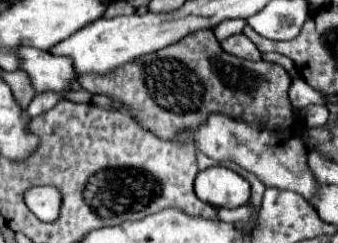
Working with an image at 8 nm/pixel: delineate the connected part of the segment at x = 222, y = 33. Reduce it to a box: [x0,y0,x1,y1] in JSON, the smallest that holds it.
[213,19,246,42]

